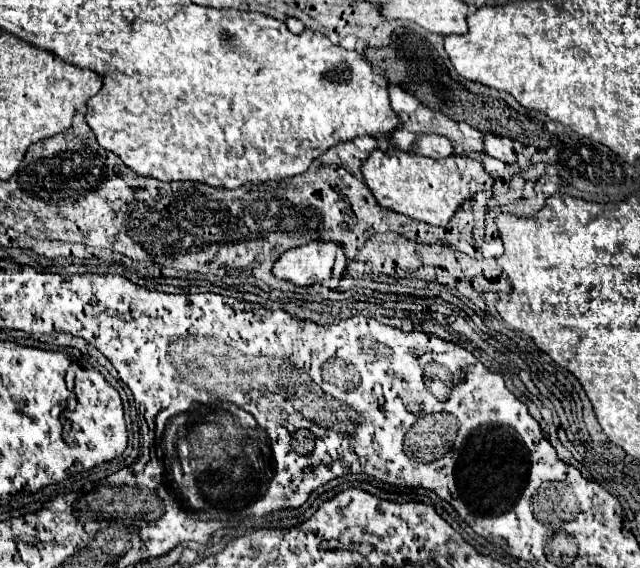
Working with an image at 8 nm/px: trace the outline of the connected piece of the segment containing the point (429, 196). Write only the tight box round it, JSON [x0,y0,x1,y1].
[362,148,494,226]

